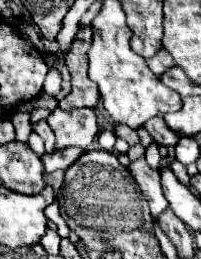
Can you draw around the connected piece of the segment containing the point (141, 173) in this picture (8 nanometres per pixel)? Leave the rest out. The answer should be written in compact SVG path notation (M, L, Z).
M146 159L140 161L132 161L130 165L130 173L134 175L136 183L142 189L142 195L148 199L150 203L150 213L154 219L158 219L166 209L168 209L168 201L162 193L162 185L160 185L160 173L156 169L152 169Z

